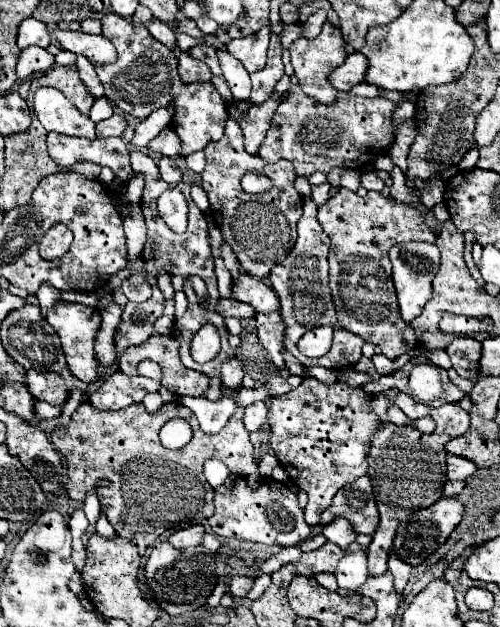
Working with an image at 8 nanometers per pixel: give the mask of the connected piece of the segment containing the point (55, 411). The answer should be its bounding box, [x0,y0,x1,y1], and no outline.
[36,401,64,419]

